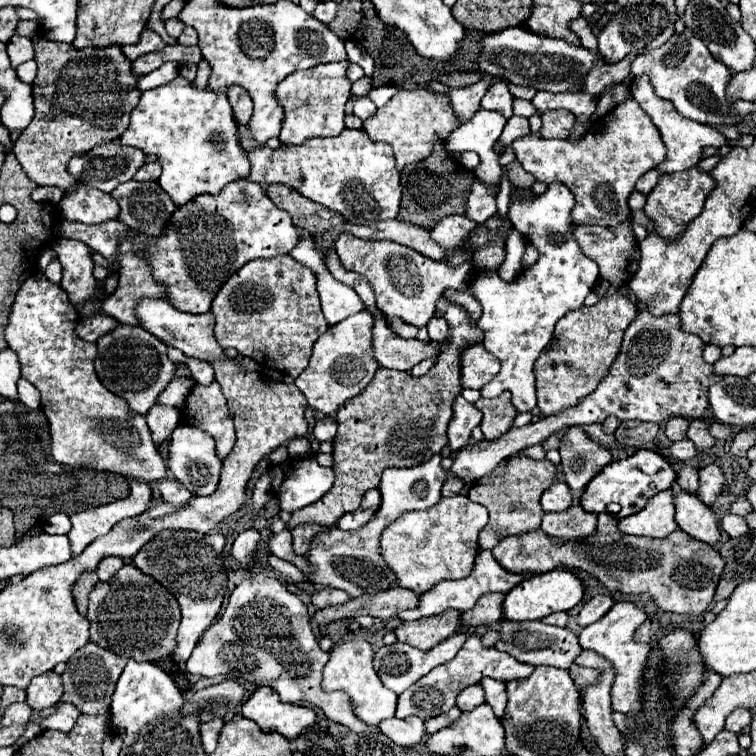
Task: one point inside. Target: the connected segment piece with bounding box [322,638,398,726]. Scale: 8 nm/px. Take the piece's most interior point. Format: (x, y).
(350, 668)

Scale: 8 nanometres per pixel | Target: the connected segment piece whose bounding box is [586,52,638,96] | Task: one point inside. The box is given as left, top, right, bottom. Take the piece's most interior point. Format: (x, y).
(601, 77)

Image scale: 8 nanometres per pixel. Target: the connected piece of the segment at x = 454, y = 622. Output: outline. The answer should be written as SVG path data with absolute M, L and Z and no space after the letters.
M446 610L438 616L420 618L416 622L404 622L394 630L398 642L410 644L418 650L430 650L438 642L450 638L460 624L460 612L458 610Z

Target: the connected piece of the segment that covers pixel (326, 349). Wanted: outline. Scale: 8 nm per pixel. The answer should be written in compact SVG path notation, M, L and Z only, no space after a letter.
M362 310L342 320L340 324L328 326L328 330L316 340L310 364L294 380L294 384L308 398L310 408L314 408L324 416L332 416L342 404L358 396L370 384L376 370L380 368L372 352L372 328L374 328L372 314L368 310Z

